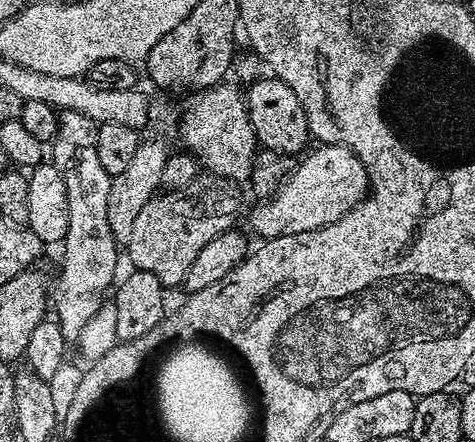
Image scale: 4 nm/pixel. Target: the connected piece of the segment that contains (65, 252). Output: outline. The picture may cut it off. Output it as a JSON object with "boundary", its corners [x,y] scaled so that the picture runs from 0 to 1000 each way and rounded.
{"boundary":[[[133,247],[122,271],[122,310],[109,324],[112,373],[135,398],[135,421],[143,425],[143,525],[128,559],[131,622],[122,629],[122,658],[109,665],[109,692],[122,699],[118,726],[147,769],[162,767],[185,724],[225,681],[251,627],[253,552],[227,516],[227,434],[236,396],[219,389],[211,344],[202,344],[206,290],[208,278],[185,262]]]}

